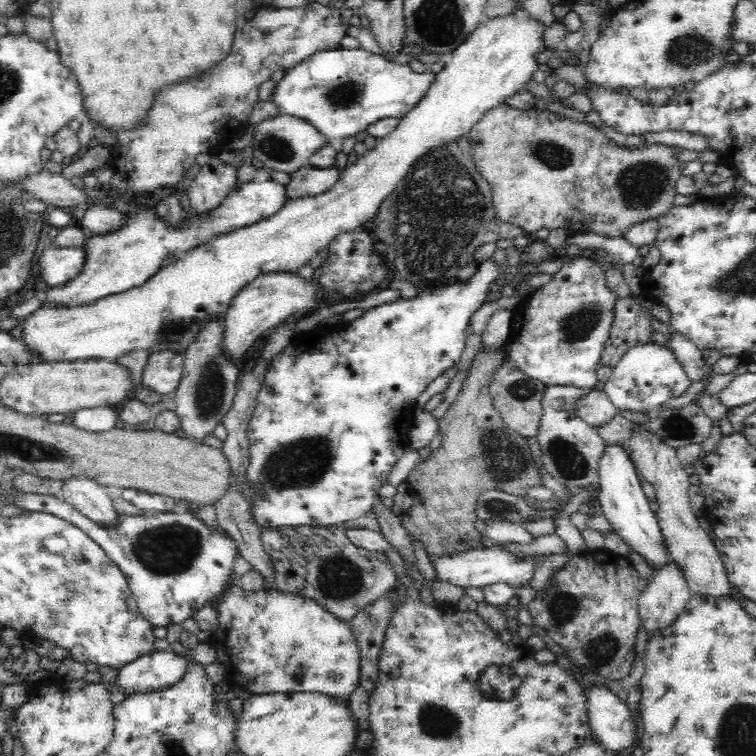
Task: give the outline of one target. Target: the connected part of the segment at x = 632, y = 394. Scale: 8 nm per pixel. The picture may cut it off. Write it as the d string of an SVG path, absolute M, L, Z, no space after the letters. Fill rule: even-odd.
M650 342L628 347L624 351L615 364L611 377L604 383L603 391L618 410L632 410L653 416L664 408L668 400L684 394L692 383L692 379L668 347Z

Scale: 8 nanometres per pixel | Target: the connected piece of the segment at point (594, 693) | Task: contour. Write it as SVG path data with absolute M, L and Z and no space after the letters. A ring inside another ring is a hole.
M592 685L585 690L589 727L600 745L620 752L636 740L636 719L628 705L606 686Z

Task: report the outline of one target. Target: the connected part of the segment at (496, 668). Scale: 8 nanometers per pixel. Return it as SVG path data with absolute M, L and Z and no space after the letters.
M494 665L480 676L479 684L491 698L511 701L518 692L521 678L511 666Z

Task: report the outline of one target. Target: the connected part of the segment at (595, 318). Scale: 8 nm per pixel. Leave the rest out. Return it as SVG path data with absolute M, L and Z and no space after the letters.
M582 255L570 256L562 262L561 269L552 274L551 279L533 291L515 307L512 317L512 330L506 340L507 360L512 366L532 376L546 386L575 386L592 388L598 377L596 370L600 365L604 344L610 336L614 322L614 312L619 297L606 281L606 271L594 259Z

